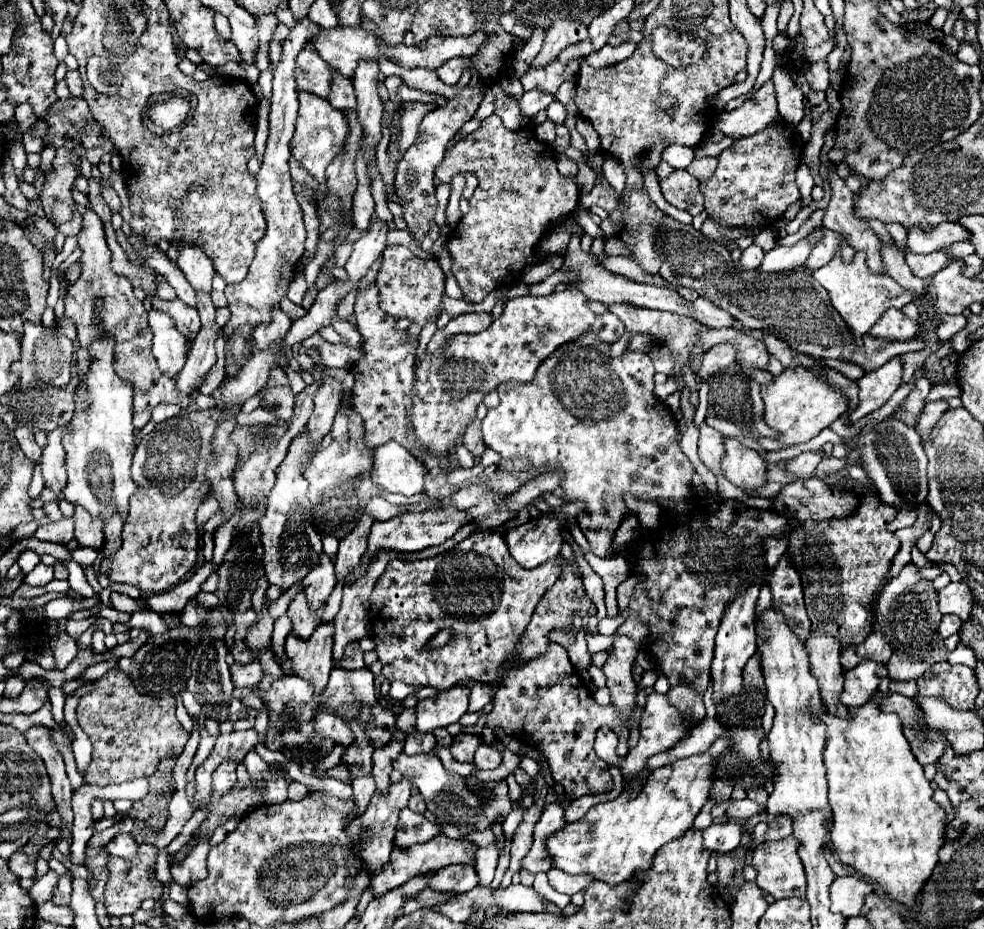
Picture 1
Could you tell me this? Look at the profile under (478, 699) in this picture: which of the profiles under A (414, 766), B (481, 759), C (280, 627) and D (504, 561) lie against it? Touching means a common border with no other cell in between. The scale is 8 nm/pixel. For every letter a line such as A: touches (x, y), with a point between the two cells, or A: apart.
A: apart
B: apart
C: apart
D: touches (475, 680)

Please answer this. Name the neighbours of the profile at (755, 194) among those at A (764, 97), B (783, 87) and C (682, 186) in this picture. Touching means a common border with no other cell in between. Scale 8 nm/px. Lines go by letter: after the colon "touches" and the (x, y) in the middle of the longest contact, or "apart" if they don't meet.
A: touches (759, 131)
B: touches (787, 121)
C: touches (702, 195)

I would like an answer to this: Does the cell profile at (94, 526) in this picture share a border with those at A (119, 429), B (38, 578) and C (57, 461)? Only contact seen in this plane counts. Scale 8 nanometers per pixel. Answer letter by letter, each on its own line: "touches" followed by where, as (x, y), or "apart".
A: touches (90, 512)
B: apart
C: apart

